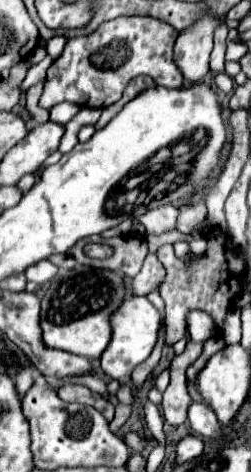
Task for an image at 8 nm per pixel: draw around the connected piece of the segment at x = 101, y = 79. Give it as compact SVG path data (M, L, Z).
M117 17L101 23L89 37L69 39L61 57L47 69L47 79L39 105L51 109L57 103L69 101L83 107L109 107L121 99L127 83L139 73L159 73L159 85L181 87L183 77L173 61L173 45L177 31L153 17Z

